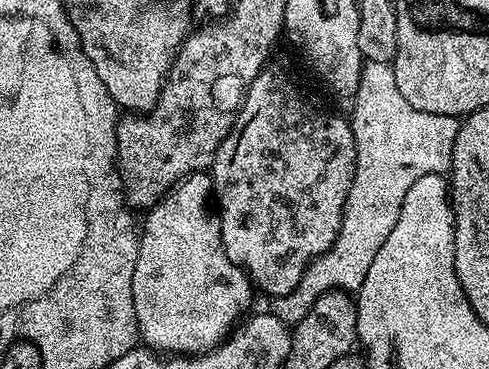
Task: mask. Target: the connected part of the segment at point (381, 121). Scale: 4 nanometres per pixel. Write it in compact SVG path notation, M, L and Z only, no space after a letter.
M365 61L360 68L358 92L351 99L352 114L350 121L354 132L354 148L356 149L356 167L354 180L350 184L350 192L346 196L344 211L340 216L340 231L332 247L319 254L308 265L308 271L302 276L298 288L288 294L282 294L271 299L271 313L277 314L284 322L295 324L306 316L317 298L321 298L327 290L343 290L355 292L359 290L362 280L366 280L366 272L370 272L370 264L374 256L378 256L378 248L382 248L386 236L394 229L398 220L398 212L402 208L402 200L406 200L406 192L410 184L418 180L418 176L427 174L447 175L452 165L454 140L460 131L460 122L454 116L442 116L434 112L418 112L406 101L406 96L398 92L398 80L394 80L394 72L387 62Z

